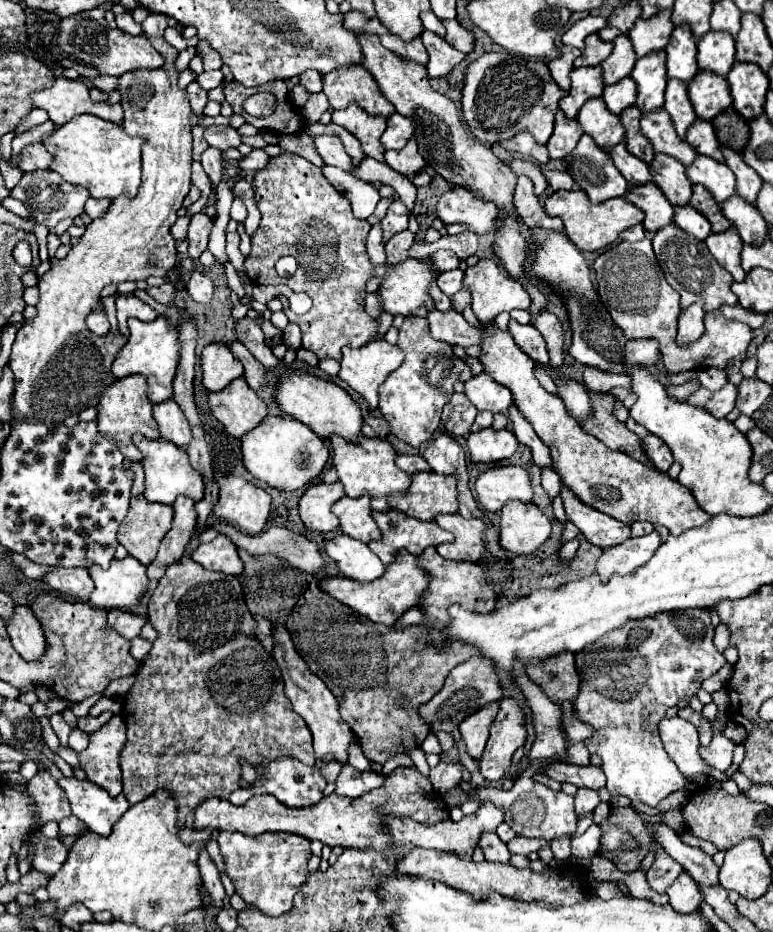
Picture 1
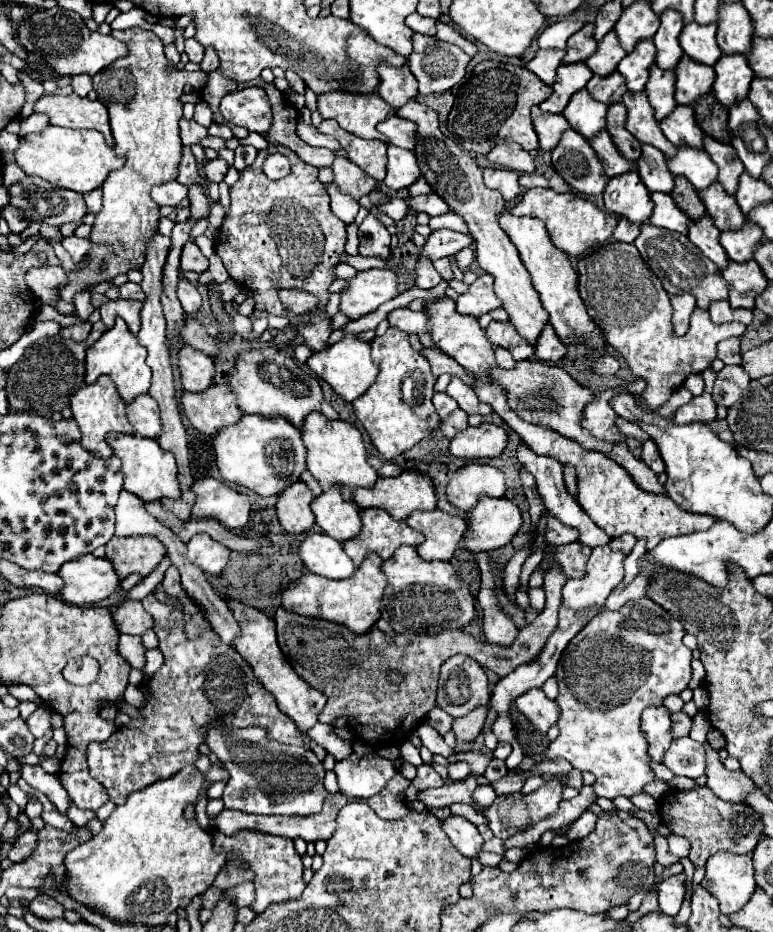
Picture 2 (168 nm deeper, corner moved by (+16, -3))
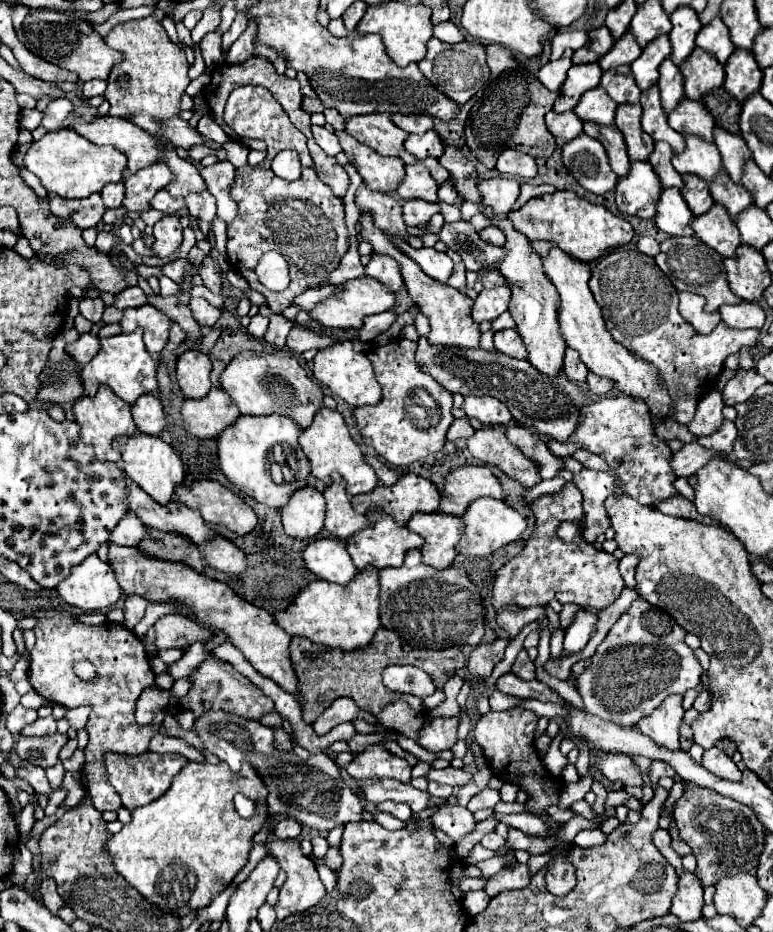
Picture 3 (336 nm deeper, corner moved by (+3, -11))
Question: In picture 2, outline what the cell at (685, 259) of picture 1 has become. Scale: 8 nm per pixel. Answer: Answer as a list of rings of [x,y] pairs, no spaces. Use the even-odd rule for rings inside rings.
[[[642,224],[640,226],[640,236],[634,240],[634,246],[642,254],[644,262],[652,268],[652,272],[658,276],[662,282],[664,290],[670,296],[680,296],[684,292],[690,292],[696,296],[698,308],[708,310],[708,306],[716,300],[726,300],[728,298],[728,286],[720,276],[718,266],[708,260],[690,240],[688,236],[680,232],[668,232],[666,228],[656,228],[652,224]]]

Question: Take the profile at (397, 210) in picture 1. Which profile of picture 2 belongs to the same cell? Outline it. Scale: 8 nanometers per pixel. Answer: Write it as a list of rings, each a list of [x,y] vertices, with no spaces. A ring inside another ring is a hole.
[[[368,214],[360,224],[360,254],[380,258],[390,256],[390,232],[374,214]]]

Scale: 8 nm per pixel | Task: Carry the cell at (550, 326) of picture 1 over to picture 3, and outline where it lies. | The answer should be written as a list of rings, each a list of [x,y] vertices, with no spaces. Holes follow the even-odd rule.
[[[567,348],[563,372],[565,372],[567,378],[573,380],[573,382],[585,382],[585,376],[587,376],[589,370],[587,370],[587,366],[583,364],[583,360],[577,356],[577,352],[571,350],[571,348]]]

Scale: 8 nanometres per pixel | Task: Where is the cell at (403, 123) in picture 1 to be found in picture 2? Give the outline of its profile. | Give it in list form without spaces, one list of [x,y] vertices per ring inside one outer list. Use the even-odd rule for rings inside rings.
[[[394,114],[378,124],[378,132],[388,138],[390,146],[408,148],[408,150],[414,148],[414,130],[416,130],[416,126],[410,120],[398,118]]]

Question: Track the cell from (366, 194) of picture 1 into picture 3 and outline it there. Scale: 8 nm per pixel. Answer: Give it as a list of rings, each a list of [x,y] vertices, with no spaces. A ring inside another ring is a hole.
[[[389,236],[389,238],[391,238],[393,244],[395,244],[397,248],[401,248],[411,260],[415,260],[427,276],[431,276],[433,280],[443,282],[443,284],[447,282],[447,278],[451,276],[451,270],[453,270],[453,260],[451,260],[445,252],[439,252],[439,250],[435,250],[435,248],[415,250],[415,248],[411,248],[407,242],[403,242],[403,240],[395,238],[395,236]]]

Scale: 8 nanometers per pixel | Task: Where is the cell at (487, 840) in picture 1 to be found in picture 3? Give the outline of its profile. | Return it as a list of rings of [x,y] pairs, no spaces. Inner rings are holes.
[[[449,802],[439,806],[437,812],[433,812],[431,822],[435,828],[439,828],[447,836],[451,836],[455,842],[459,842],[467,832],[471,832],[475,828],[473,814],[467,808],[463,808],[459,804],[449,804]]]

